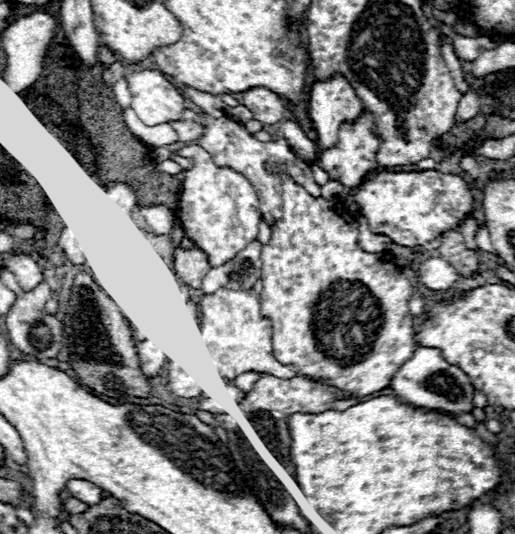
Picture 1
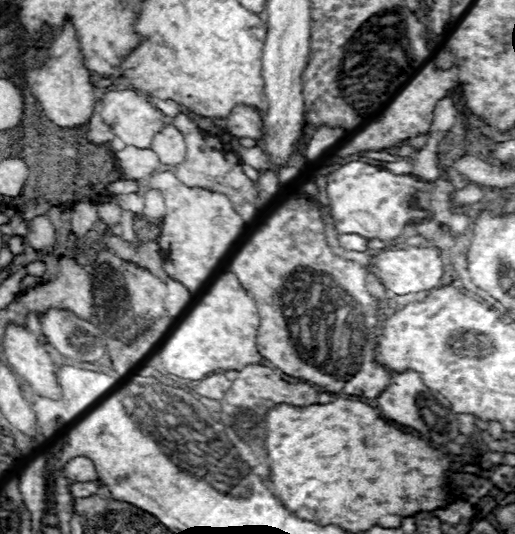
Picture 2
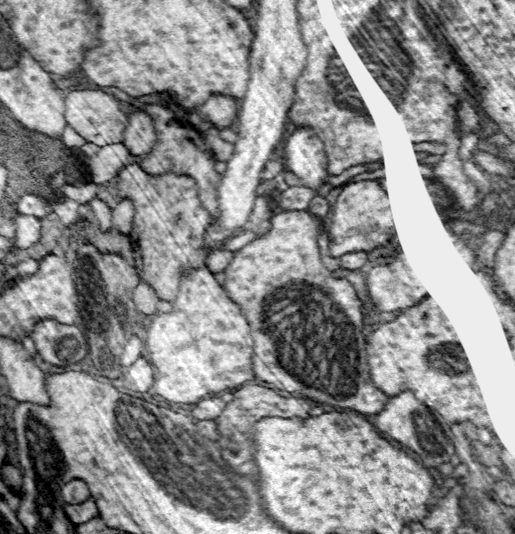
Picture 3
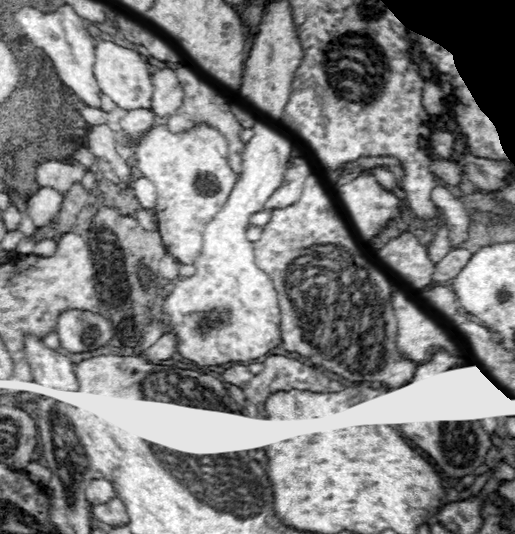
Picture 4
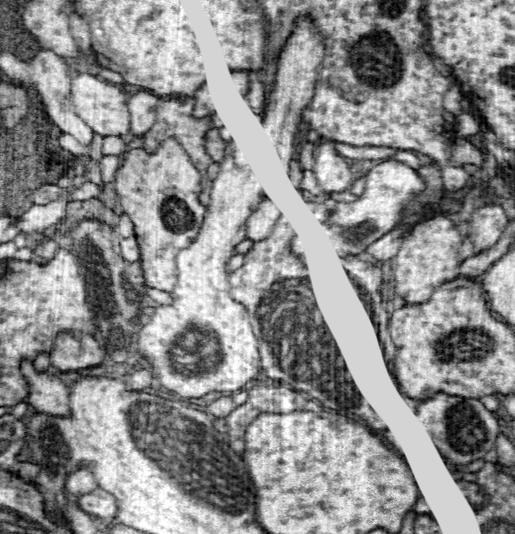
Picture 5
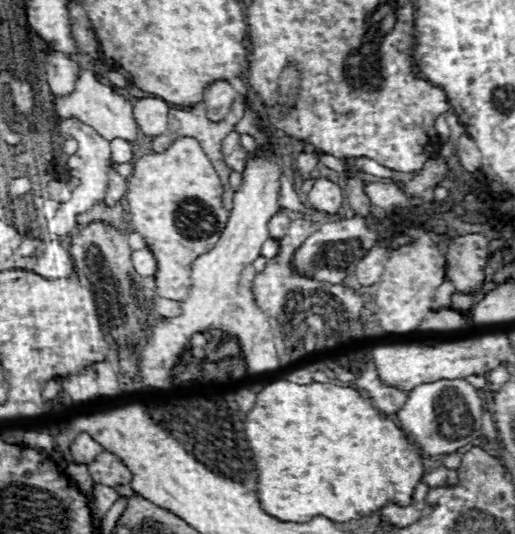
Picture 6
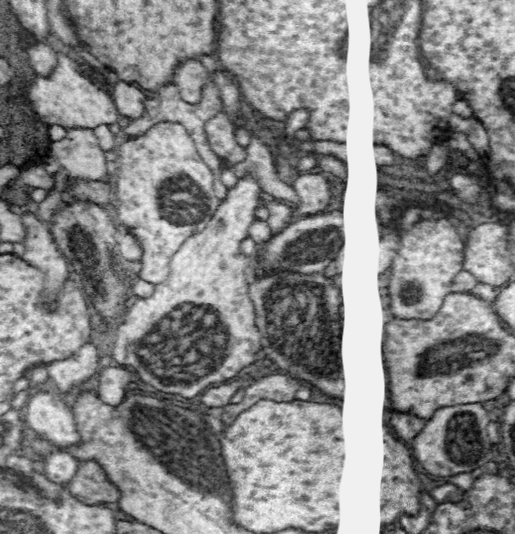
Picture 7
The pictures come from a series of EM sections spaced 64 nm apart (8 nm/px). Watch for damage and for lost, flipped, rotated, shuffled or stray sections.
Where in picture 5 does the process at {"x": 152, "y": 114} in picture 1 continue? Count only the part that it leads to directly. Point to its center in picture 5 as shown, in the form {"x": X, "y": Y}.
{"x": 102, "y": 107}

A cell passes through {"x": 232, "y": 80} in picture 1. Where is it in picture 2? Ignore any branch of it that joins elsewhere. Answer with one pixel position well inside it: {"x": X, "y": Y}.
{"x": 200, "y": 48}

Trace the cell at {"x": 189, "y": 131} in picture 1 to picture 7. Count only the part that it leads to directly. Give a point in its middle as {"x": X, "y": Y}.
{"x": 129, "y": 100}

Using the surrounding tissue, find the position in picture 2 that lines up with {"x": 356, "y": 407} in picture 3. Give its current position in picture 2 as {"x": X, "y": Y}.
{"x": 360, "y": 394}

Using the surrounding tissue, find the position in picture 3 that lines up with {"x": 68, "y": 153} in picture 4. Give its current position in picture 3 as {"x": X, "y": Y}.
{"x": 47, "y": 186}

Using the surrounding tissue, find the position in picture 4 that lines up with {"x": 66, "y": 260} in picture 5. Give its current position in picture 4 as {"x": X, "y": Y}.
{"x": 76, "y": 246}

